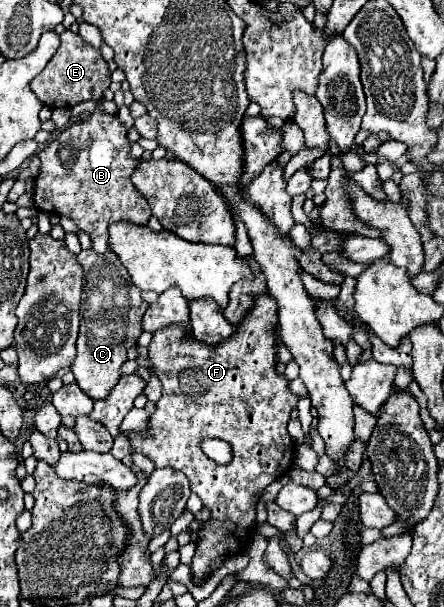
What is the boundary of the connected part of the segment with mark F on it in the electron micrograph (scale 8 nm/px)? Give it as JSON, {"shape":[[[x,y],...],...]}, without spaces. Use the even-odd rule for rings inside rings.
{"shape":[[[261,294],[253,298],[253,306],[237,324],[235,336],[231,336],[223,344],[203,344],[187,336],[185,328],[179,324],[163,326],[153,334],[153,340],[149,344],[149,358],[153,360],[155,372],[163,382],[163,396],[157,402],[155,414],[149,418],[147,434],[141,436],[135,432],[127,436],[135,452],[149,456],[155,462],[156,468],[170,467],[183,472],[191,482],[191,492],[195,492],[211,510],[211,520],[205,522],[205,528],[201,530],[201,538],[197,542],[197,552],[191,566],[199,586],[211,576],[211,566],[217,568],[227,556],[239,554],[245,548],[255,520],[257,494],[265,490],[273,480],[285,476],[293,464],[295,448],[291,444],[291,436],[287,434],[287,422],[299,398],[289,390],[289,380],[275,370],[277,322],[279,316],[275,300],[271,300],[271,296],[267,294]],[[207,436],[227,440],[231,444],[233,460],[227,466],[215,464],[201,452],[201,440]]]}

